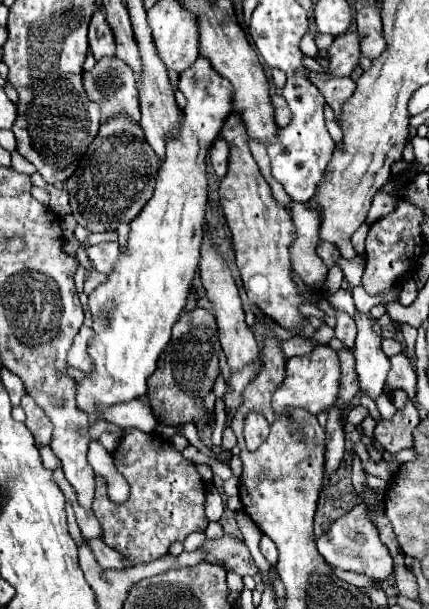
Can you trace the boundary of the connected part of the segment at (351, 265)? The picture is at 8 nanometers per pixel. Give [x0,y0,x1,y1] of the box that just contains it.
[337,256,365,284]

